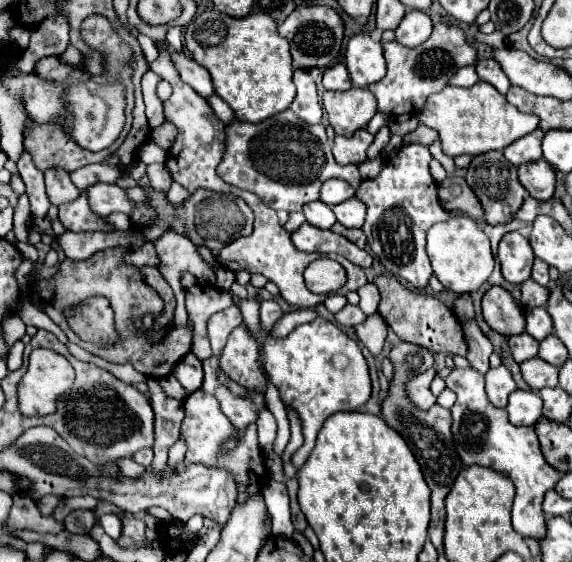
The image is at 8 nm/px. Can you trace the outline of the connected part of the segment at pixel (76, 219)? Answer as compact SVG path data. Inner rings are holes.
M82 193L76 201L60 205L58 219L62 221L62 225L64 225L68 231L100 231L100 227L106 225L106 223L102 221L102 217L94 215L94 213L88 209L88 201L86 201L84 193Z

